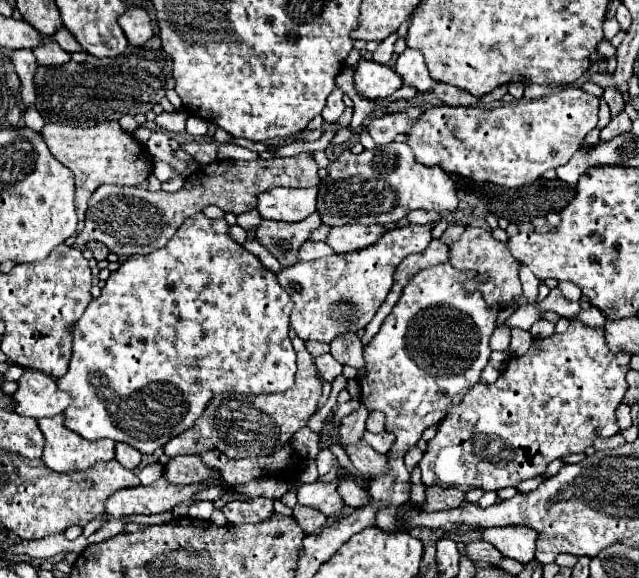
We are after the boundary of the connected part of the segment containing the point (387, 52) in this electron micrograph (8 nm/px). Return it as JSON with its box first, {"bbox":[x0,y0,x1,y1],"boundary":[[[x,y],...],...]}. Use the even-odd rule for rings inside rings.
{"bbox":[373,33,397,65],"boundary":[[[397,33],[395,35],[389,35],[379,47],[377,47],[377,51],[373,51],[373,61],[377,61],[377,63],[383,63],[383,65],[387,65],[389,61],[391,61],[391,57],[393,57],[393,43],[397,41]]]}

